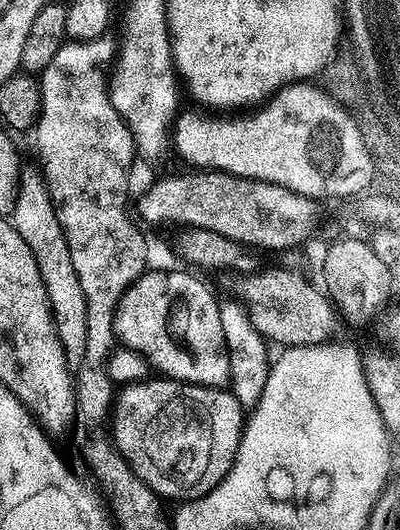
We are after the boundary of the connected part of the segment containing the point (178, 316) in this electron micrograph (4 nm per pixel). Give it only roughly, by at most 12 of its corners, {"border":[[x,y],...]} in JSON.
{"border":[[147,270],[114,309],[117,341],[159,375],[229,383],[219,299]]}

